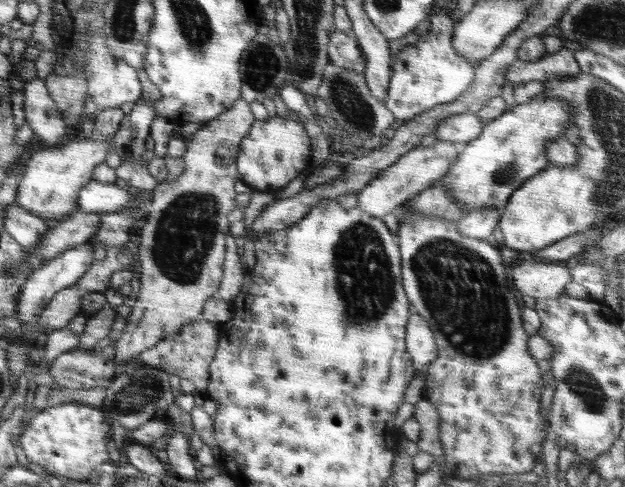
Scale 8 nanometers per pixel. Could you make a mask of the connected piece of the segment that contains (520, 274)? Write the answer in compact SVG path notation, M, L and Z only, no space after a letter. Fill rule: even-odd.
M532 262L517 265L509 273L518 294L536 298L556 298L572 281L571 262Z

